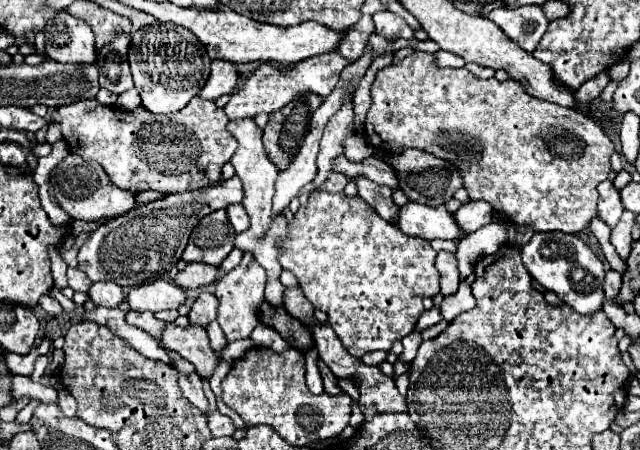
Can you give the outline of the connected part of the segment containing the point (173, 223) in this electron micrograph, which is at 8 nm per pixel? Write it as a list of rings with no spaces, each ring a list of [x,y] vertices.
[[[232,177],[224,183],[212,187],[202,187],[188,193],[166,195],[152,203],[138,207],[138,225],[108,225],[108,229],[94,231],[92,237],[78,251],[78,269],[88,275],[90,281],[114,281],[124,289],[138,287],[146,281],[164,277],[182,257],[182,251],[188,243],[188,237],[196,223],[218,209],[228,207],[230,203],[242,201],[242,185],[238,177]]]

